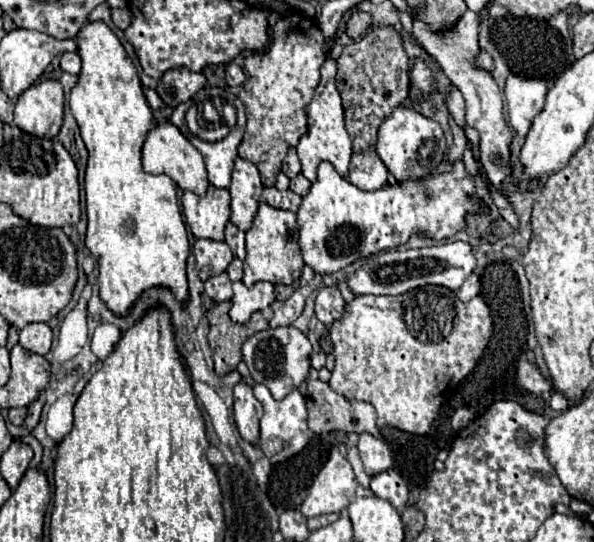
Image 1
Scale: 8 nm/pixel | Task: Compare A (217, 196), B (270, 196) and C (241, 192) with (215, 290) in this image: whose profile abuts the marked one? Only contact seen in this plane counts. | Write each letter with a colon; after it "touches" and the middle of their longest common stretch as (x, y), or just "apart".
A: apart
B: apart
C: apart

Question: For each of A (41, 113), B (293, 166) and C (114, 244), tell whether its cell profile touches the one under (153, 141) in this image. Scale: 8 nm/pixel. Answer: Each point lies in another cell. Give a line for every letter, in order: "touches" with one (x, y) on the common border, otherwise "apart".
A: apart
B: apart
C: touches (148, 171)

